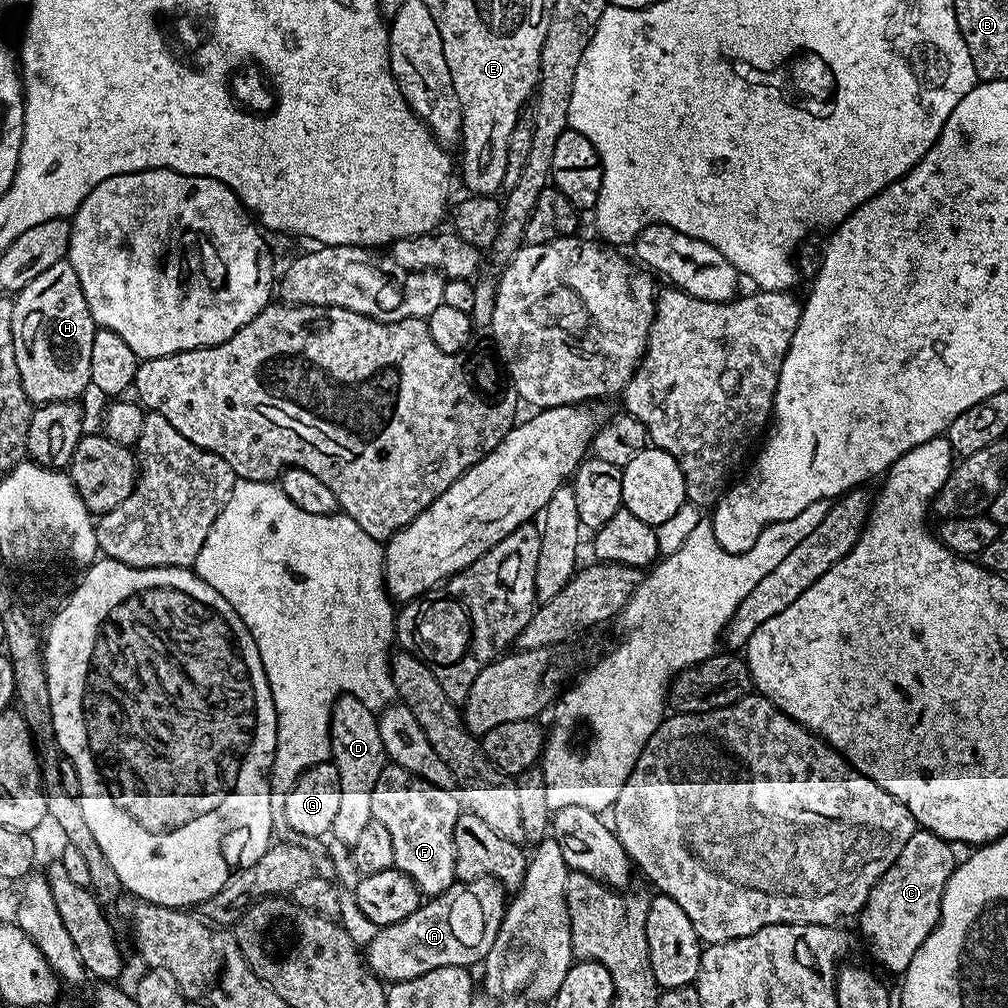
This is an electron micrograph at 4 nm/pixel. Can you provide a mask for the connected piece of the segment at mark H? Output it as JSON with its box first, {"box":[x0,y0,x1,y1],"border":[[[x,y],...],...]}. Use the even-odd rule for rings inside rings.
{"box":[12,258,97,405],"border":[[[67,258],[54,262],[50,270],[38,274],[34,282],[30,282],[20,292],[15,293],[12,301],[14,310],[14,362],[18,362],[18,378],[22,378],[22,390],[26,390],[33,405],[62,402],[63,400],[81,399],[84,391],[89,391],[90,350],[94,346],[94,334],[97,326],[90,310],[86,306],[86,294],[82,294],[82,286],[78,282],[78,274],[74,274],[74,266]]]}

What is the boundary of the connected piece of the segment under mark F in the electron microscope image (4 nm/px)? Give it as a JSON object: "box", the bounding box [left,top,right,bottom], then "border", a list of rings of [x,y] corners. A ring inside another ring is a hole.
{"box":[370,763,462,897],"border":[[[389,763],[378,774],[370,794],[372,818],[382,822],[394,841],[394,866],[419,886],[425,897],[442,895],[457,883],[454,833],[462,809],[455,791],[439,788],[421,776]]]}

